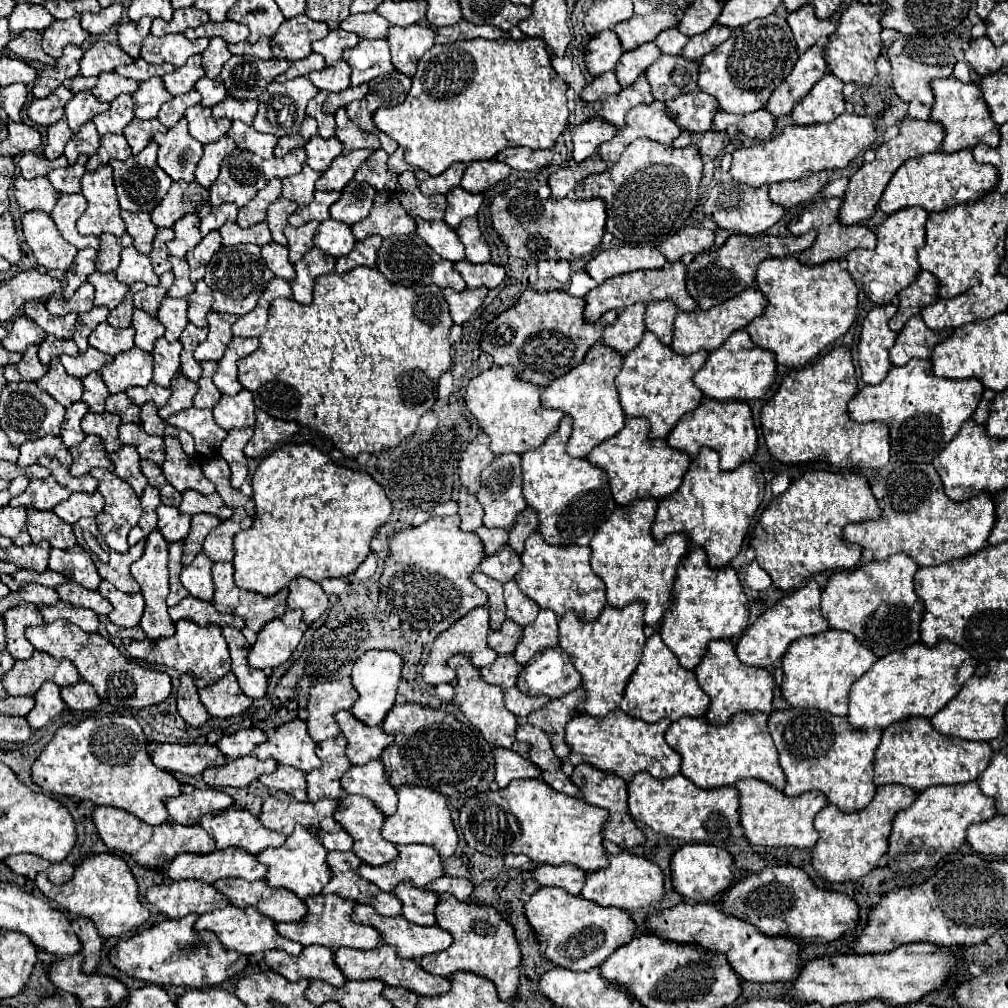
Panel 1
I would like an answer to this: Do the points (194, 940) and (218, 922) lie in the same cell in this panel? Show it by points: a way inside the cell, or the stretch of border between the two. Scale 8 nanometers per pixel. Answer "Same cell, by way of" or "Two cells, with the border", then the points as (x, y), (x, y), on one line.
Two cells, with the border (198, 916), (195, 923), (195, 927), (198, 930), (213, 931), (227, 949), (250, 956)

